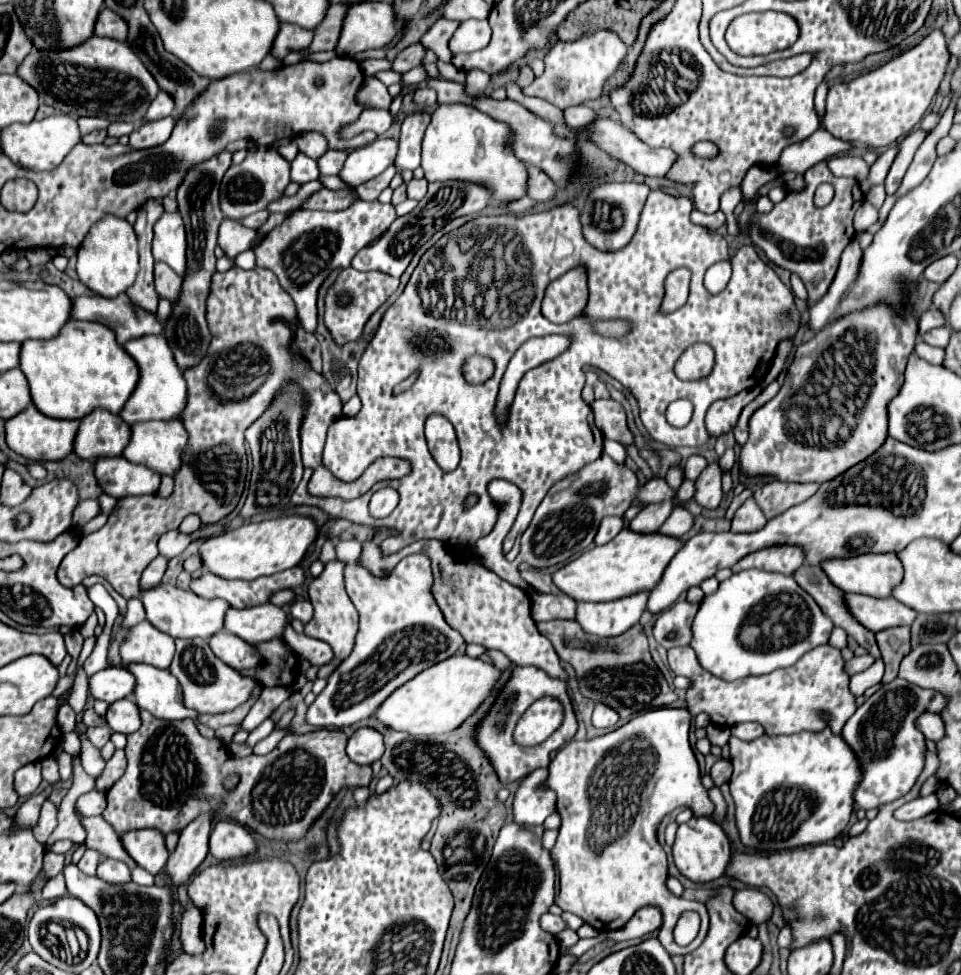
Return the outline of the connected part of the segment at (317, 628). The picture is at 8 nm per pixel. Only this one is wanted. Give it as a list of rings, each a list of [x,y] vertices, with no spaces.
[[[332,560],[324,566],[324,572],[310,584],[308,594],[310,594],[310,602],[314,606],[314,618],[306,624],[306,630],[304,630],[306,636],[328,642],[338,660],[344,660],[350,656],[350,652],[354,648],[354,638],[358,632],[358,614],[356,614],[352,600],[348,598],[348,594],[344,590],[342,570],[344,570],[344,564],[340,560]]]

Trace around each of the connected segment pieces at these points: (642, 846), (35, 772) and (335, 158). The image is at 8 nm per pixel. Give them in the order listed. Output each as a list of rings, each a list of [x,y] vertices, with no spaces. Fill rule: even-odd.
[[[660,708],[636,716],[614,732],[586,742],[570,742],[554,756],[546,778],[546,786],[558,794],[556,808],[562,816],[556,844],[550,850],[560,884],[554,902],[600,932],[624,926],[642,906],[660,906],[664,920],[658,940],[670,956],[690,954],[708,932],[706,906],[668,892],[666,852],[658,842],[662,818],[678,806],[692,808],[696,816],[714,812],[688,742],[690,718],[690,712],[684,708]],[[600,836],[612,838],[602,842],[606,838]],[[686,910],[698,912],[702,926],[694,942],[678,946],[672,930],[678,916]]]
[[[32,762],[22,766],[16,776],[14,776],[14,788],[18,792],[18,796],[30,796],[36,792],[36,788],[42,782],[42,774],[40,774],[40,762]]]
[[[328,150],[320,160],[318,160],[318,168],[322,176],[336,176],[340,174],[340,168],[344,166],[348,158],[348,152],[336,152],[336,150]]]

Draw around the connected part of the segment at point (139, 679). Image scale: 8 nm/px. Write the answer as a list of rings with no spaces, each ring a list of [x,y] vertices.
[[[132,664],[128,670],[136,676],[136,704],[142,710],[162,720],[196,718],[198,712],[184,706],[180,684],[170,670],[160,670],[148,664]]]

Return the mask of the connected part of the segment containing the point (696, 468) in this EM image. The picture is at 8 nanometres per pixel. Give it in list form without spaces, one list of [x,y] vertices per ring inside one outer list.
[[[690,456],[688,462],[686,462],[686,468],[684,468],[684,478],[692,478],[696,480],[700,476],[700,472],[706,468],[706,458],[704,456]]]

